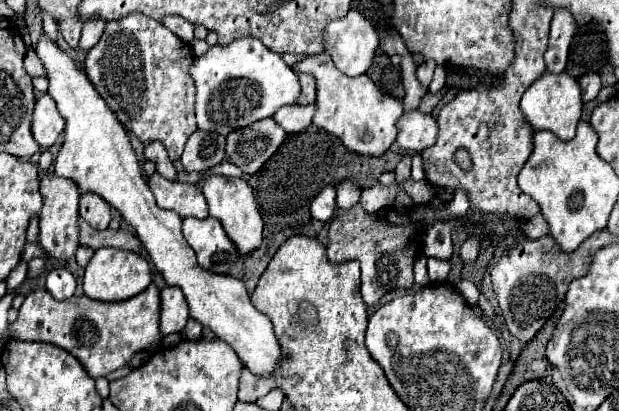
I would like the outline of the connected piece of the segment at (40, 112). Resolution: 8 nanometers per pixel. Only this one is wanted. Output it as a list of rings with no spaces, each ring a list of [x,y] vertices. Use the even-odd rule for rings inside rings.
[[[44,94],[36,100],[32,116],[32,134],[42,148],[50,148],[64,130],[64,118],[60,116],[52,96]]]

